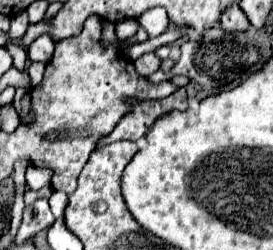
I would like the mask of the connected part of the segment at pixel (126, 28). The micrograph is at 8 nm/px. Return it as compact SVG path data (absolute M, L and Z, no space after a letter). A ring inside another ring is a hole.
M124 20L124 22L118 22L116 24L116 36L120 40L132 38L136 34L136 30L138 30L138 22L136 20Z

